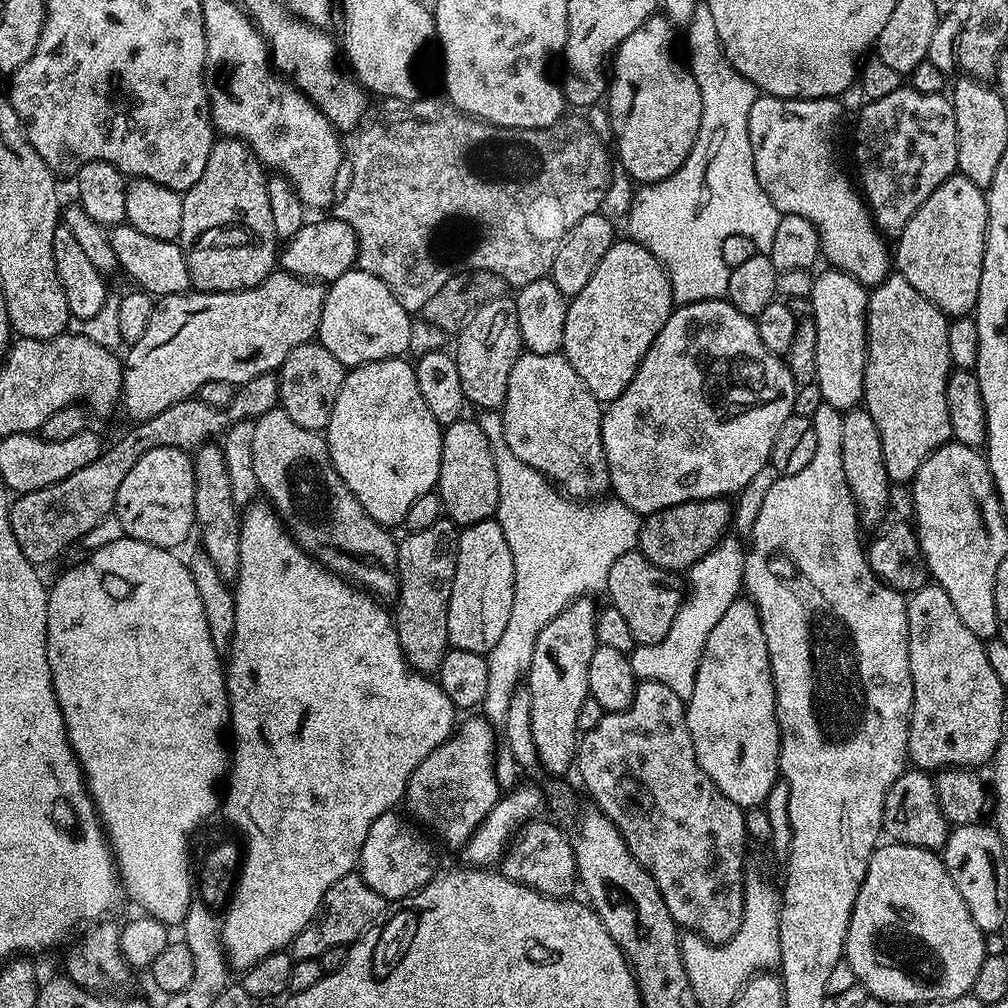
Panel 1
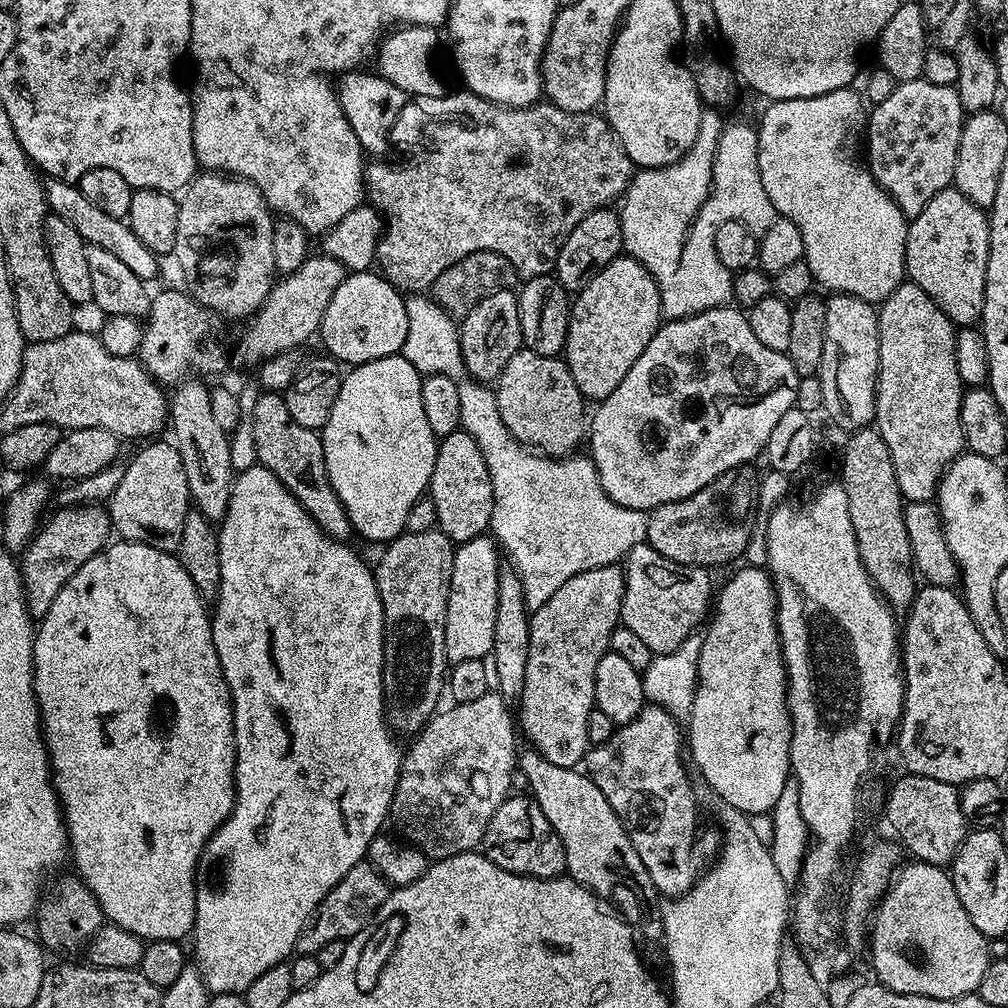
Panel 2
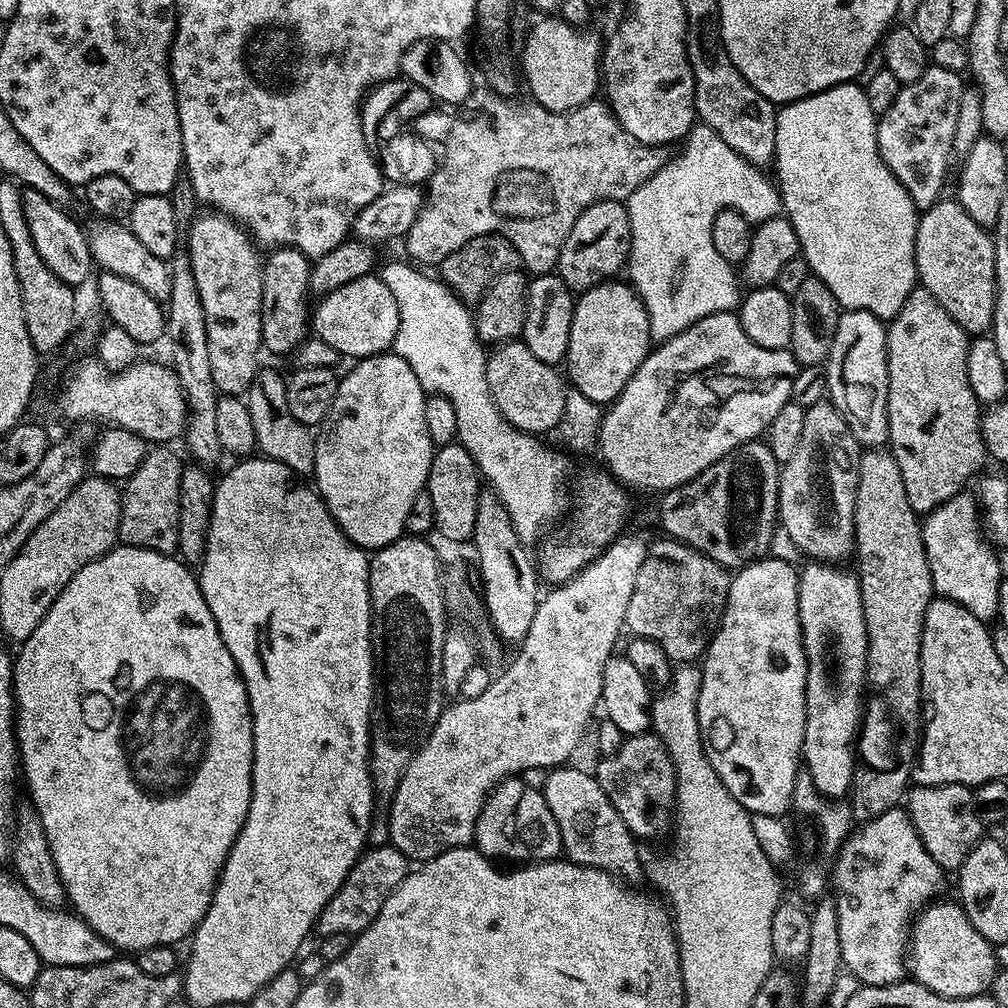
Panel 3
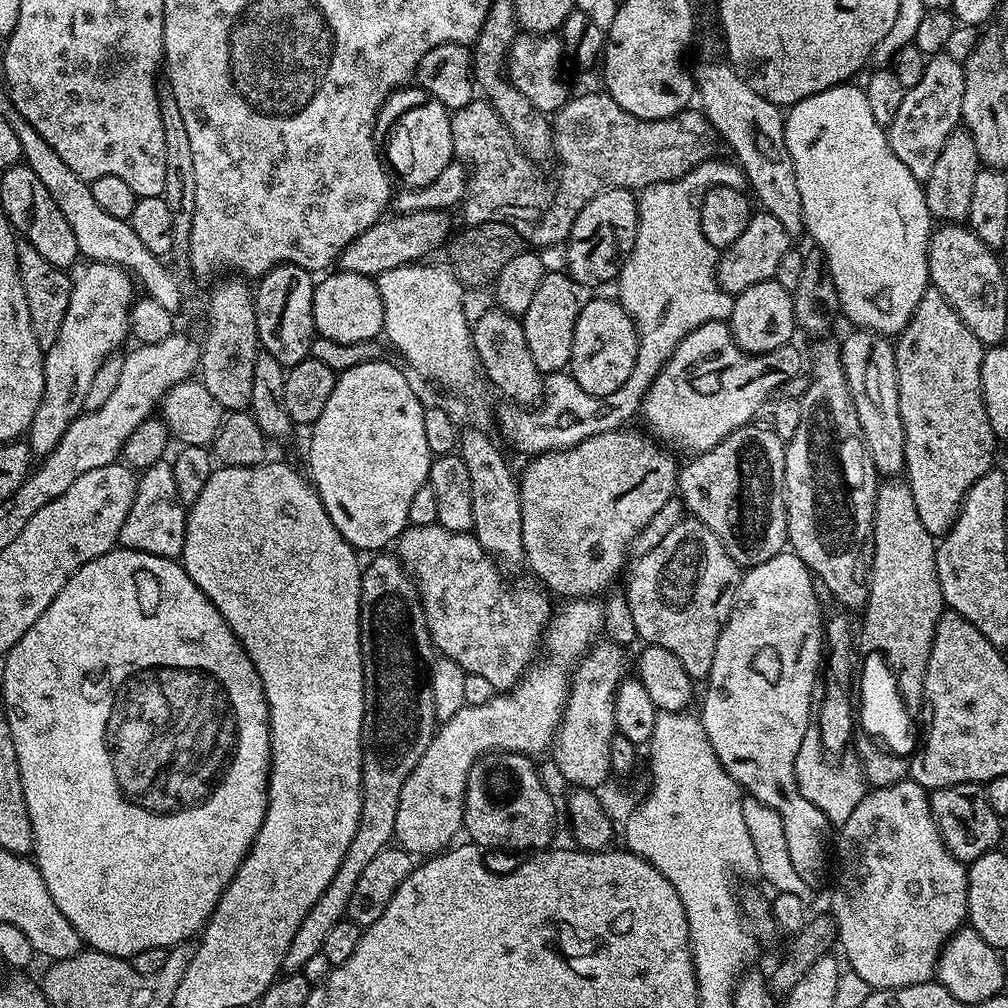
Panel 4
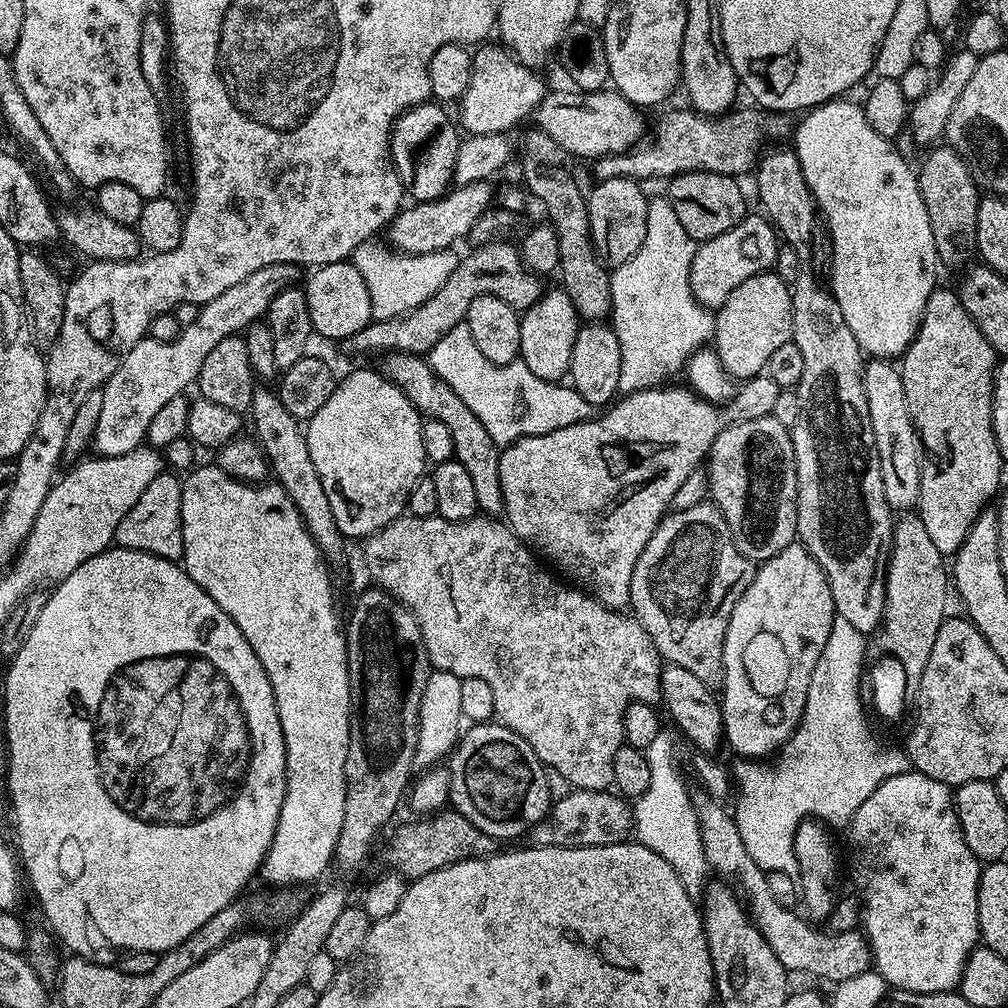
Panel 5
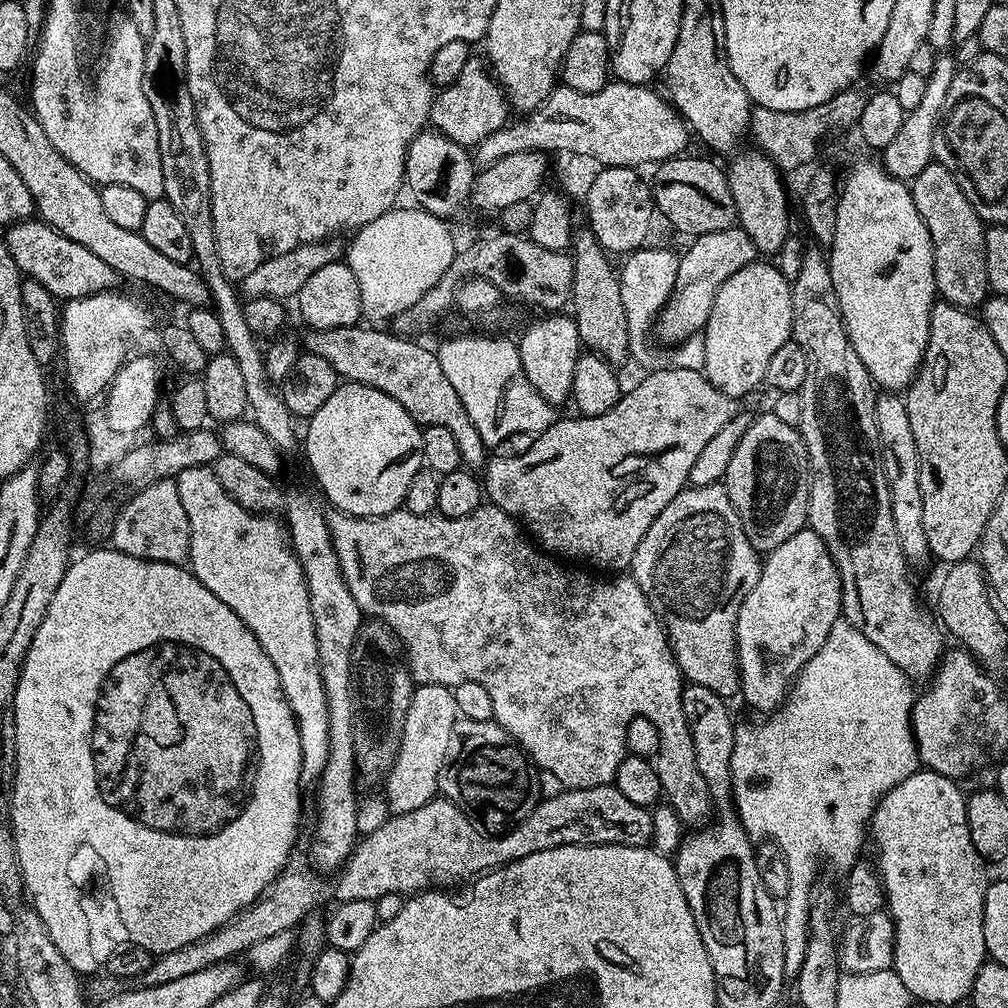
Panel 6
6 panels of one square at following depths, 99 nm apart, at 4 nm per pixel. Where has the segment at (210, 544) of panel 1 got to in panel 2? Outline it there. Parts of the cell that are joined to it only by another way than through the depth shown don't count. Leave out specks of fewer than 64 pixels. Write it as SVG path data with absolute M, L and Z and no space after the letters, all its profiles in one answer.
M185 378L175 385L168 406L171 439L182 458L186 470L186 486L195 511L200 512L207 520L219 522L224 519L230 494L234 471L231 464L229 433L218 426L210 407L212 388L204 385L200 378Z

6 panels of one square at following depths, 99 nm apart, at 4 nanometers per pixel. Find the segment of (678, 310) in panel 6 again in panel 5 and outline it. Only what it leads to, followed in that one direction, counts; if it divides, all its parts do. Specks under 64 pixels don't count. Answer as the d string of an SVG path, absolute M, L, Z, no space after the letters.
M745 215L733 228L726 230L726 234L718 234L697 247L690 270L694 298L704 308L720 309L726 298L746 282L746 278L754 278L754 274L769 271L775 265L780 245L778 233L766 215Z

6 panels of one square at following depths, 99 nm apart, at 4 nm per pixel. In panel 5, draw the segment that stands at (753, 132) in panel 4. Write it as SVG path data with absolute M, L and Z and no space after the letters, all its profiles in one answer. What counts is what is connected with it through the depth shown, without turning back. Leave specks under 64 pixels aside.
M793 149L767 152L759 159L754 172L756 190L763 206L763 213L772 221L783 243L790 245L801 263L809 263L810 243L813 241L813 230L818 224L818 209L812 191L806 186L805 176Z

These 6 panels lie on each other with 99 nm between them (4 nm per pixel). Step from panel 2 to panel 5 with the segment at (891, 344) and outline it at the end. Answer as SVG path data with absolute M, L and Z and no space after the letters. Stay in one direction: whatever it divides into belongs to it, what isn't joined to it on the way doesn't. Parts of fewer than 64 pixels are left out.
M937 286L924 307L920 329L908 344L899 361L902 386L910 406L910 418L916 427L923 452L920 466L920 503L918 515L926 534L946 558L951 557L966 542L970 526L985 511L988 499L1001 491L1000 467L1002 461L992 425L992 380L996 377L998 357L986 342L982 330L966 314L959 295L944 286Z

